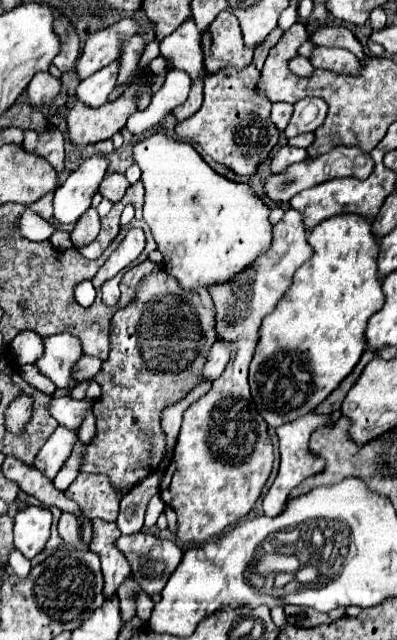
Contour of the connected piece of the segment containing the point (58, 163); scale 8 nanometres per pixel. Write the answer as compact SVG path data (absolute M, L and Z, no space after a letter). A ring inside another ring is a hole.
M53 129L47 133L35 133L35 131L25 131L25 141L23 147L31 153L37 153L45 157L57 171L65 169L65 151L63 151L63 135L61 131Z

